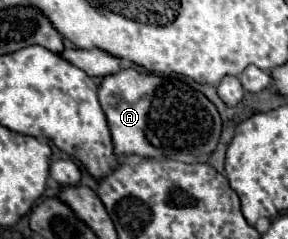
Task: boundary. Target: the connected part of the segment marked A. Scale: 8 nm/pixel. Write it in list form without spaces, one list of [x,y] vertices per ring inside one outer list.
[[[125,68],[117,74],[105,76],[99,86],[99,102],[107,116],[115,154],[139,154],[143,158],[157,158],[163,160],[175,152],[189,152],[193,156],[211,154],[221,136],[221,116],[215,104],[199,90],[187,86],[187,82],[179,76],[157,76],[139,72],[137,68]]]

